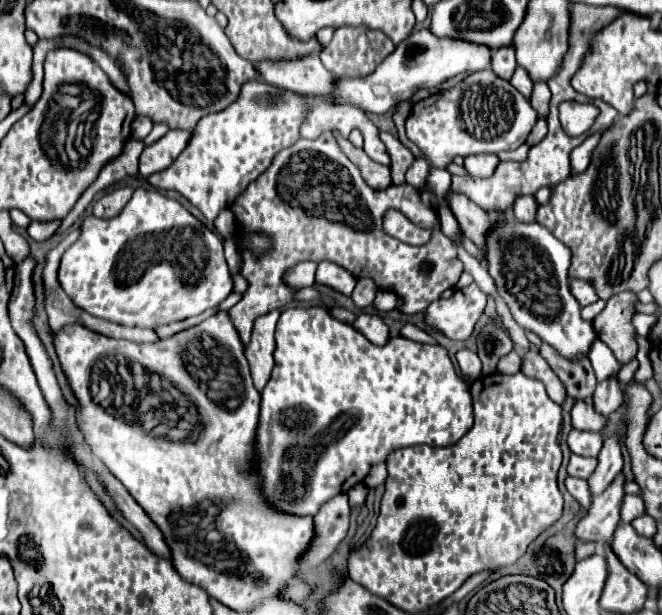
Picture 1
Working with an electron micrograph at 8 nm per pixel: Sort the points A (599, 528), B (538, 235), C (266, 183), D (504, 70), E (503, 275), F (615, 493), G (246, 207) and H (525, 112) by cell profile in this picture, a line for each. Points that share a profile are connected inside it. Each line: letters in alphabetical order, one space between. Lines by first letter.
A F
B E
C G
D
H

